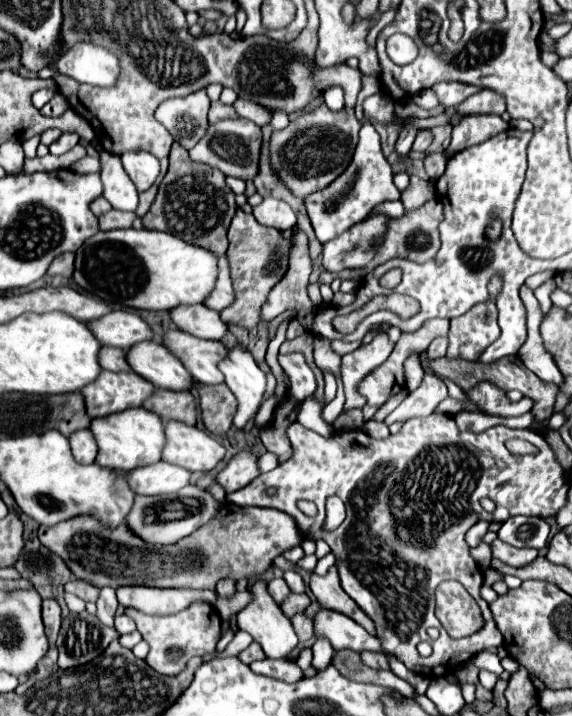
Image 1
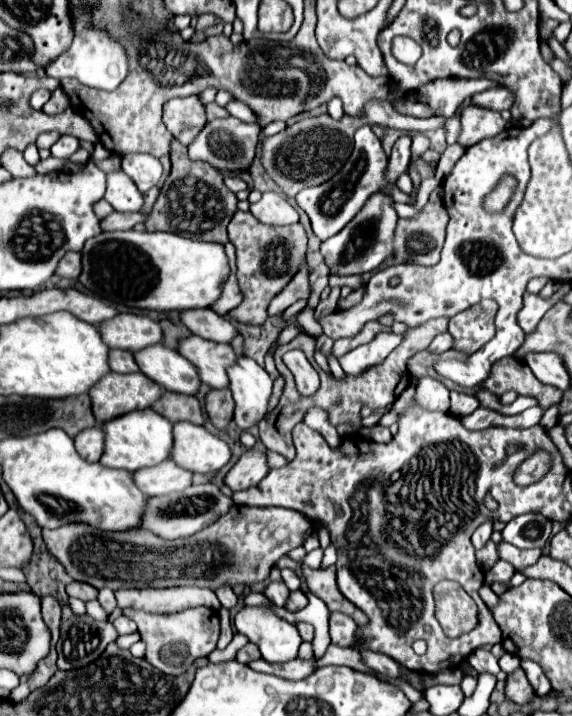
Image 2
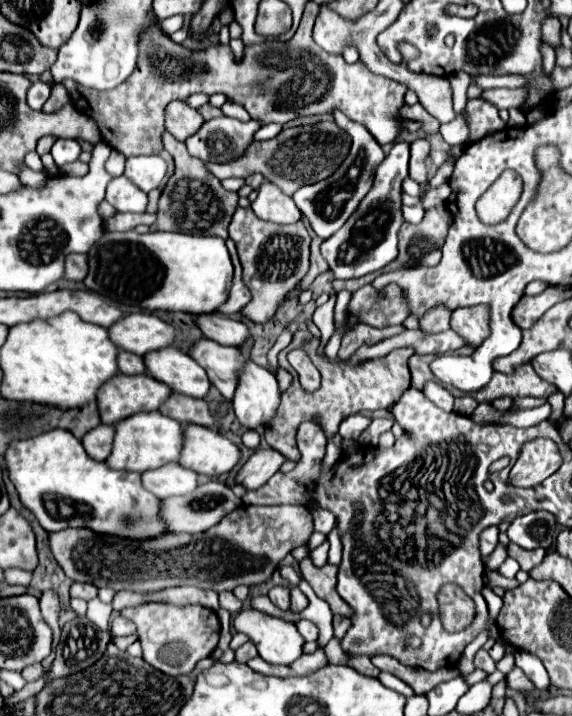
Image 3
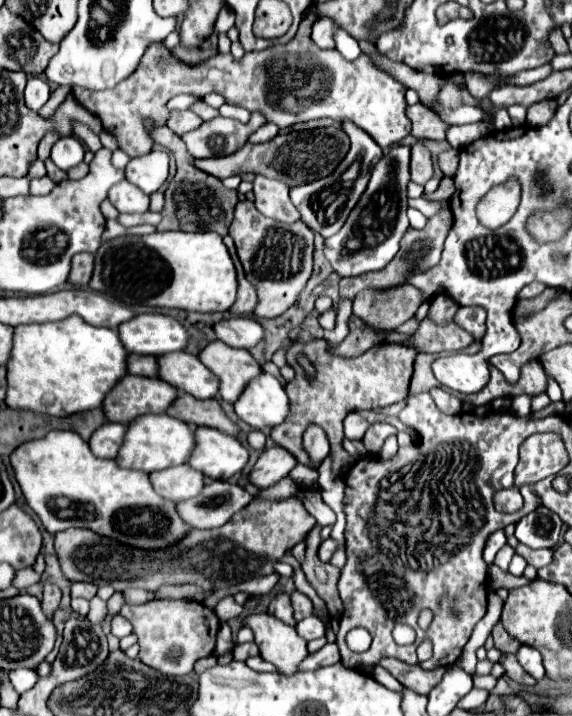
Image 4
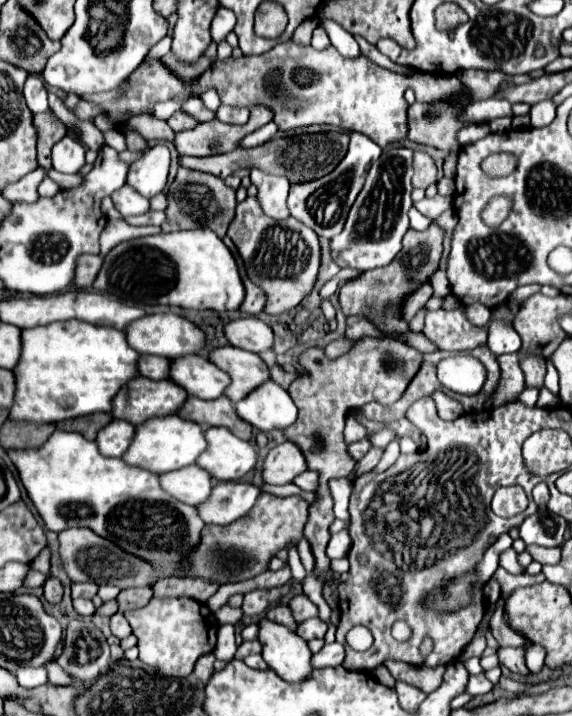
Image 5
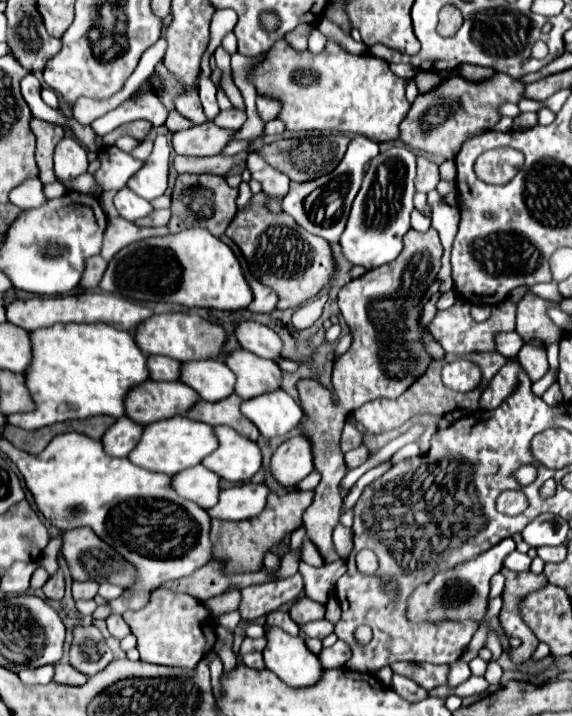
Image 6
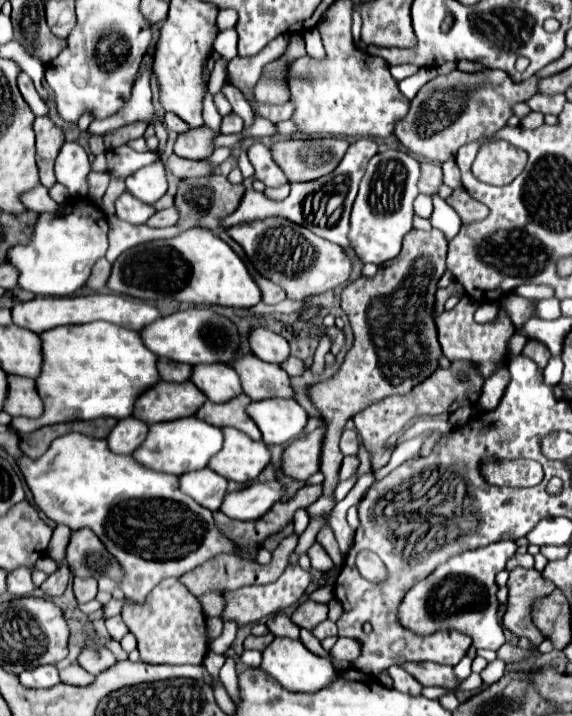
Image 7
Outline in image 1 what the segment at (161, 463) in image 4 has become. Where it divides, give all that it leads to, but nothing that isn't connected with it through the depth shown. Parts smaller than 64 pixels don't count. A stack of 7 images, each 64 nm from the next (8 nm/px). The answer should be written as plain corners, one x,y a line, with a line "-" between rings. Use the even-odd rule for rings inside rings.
130,408
124,410
120,414
112,414
100,420
92,420
92,434
96,436
98,442
98,464
106,466
106,468
120,468
124,472
130,472
132,468
140,468
140,466
150,466
162,460
162,450
166,444
166,436
164,436
164,422
162,418
158,418
154,412
146,410
146,408

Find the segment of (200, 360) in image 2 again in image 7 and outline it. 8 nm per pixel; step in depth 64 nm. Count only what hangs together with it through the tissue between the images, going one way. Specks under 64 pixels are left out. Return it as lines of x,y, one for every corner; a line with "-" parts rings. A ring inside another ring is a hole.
254,354
238,358
232,366
242,378
244,394
248,394
252,400
294,398
290,374
284,372
280,366
264,362

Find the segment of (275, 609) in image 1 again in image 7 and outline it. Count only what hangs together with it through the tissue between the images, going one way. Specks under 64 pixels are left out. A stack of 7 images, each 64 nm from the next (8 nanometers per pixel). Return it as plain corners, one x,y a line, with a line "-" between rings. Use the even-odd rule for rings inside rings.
274,638
274,642
262,652
260,670
276,678
276,682
280,682
280,686
286,688
288,692
304,692
304,694
324,690
336,678
336,670
326,658
312,654
300,640
286,640
286,638

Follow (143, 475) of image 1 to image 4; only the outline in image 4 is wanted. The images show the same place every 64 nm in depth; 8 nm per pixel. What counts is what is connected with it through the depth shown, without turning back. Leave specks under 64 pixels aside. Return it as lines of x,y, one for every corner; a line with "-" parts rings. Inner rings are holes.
172,466
150,474
154,490
170,500
190,500
204,490
204,474
200,470
184,466

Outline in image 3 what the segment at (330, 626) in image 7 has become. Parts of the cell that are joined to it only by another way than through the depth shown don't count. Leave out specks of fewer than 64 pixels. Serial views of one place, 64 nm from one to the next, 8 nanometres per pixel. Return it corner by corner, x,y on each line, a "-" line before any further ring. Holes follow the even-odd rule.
300,620
300,622
296,624
296,628
298,628
298,632
302,634
304,640
314,640
314,638
318,638
316,624
312,624
310,620

